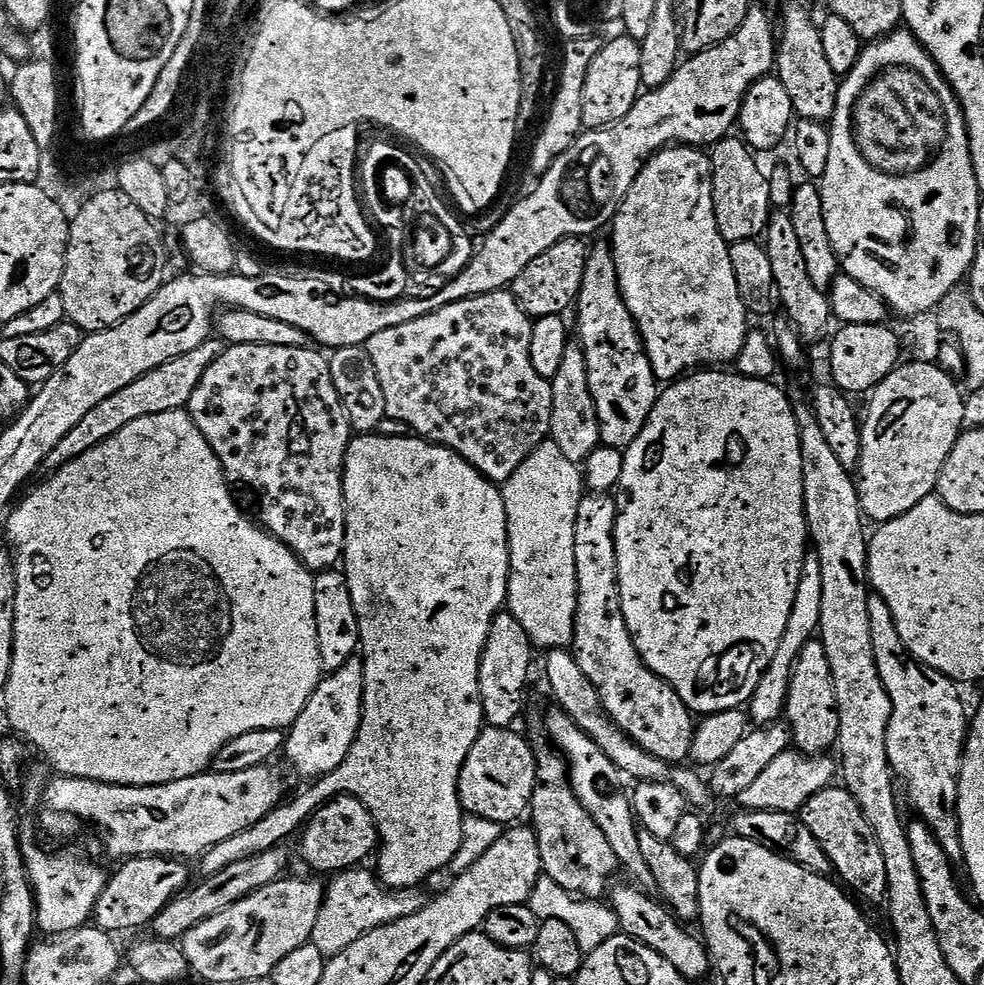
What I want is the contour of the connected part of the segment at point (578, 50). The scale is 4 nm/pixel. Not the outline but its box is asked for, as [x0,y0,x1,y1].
[532,34,602,174]

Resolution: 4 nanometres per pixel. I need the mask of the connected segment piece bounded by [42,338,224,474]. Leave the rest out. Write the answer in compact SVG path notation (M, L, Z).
M209 338L196 350L168 361L102 401L56 445L50 454L51 460L43 464L43 471L48 474L56 472L62 466L68 465L70 461L77 460L78 457L93 449L94 446L101 444L106 438L110 438L124 429L130 422L137 421L138 418L153 416L158 413L181 411L187 407L194 390L197 389L198 382L205 376L210 365L221 355L223 349L222 340Z

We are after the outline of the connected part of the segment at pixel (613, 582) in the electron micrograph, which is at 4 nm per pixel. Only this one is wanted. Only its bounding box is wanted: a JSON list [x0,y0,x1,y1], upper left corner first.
[571,494,694,766]

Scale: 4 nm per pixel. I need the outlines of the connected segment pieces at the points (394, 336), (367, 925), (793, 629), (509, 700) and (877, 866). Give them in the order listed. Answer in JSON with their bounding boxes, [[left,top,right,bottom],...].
[[366,290,552,486],[311,870,402,958],[746,554,822,726],[480,611,534,727],[802,787,888,905]]

